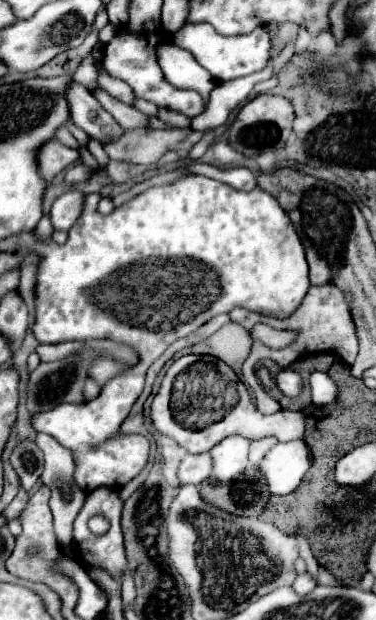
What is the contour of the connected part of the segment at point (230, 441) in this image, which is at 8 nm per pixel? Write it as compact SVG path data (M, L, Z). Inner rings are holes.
M233 435L217 443L209 455L213 459L213 471L211 479L215 483L229 483L237 475L241 475L249 461L247 461L247 451L249 451L249 439Z

